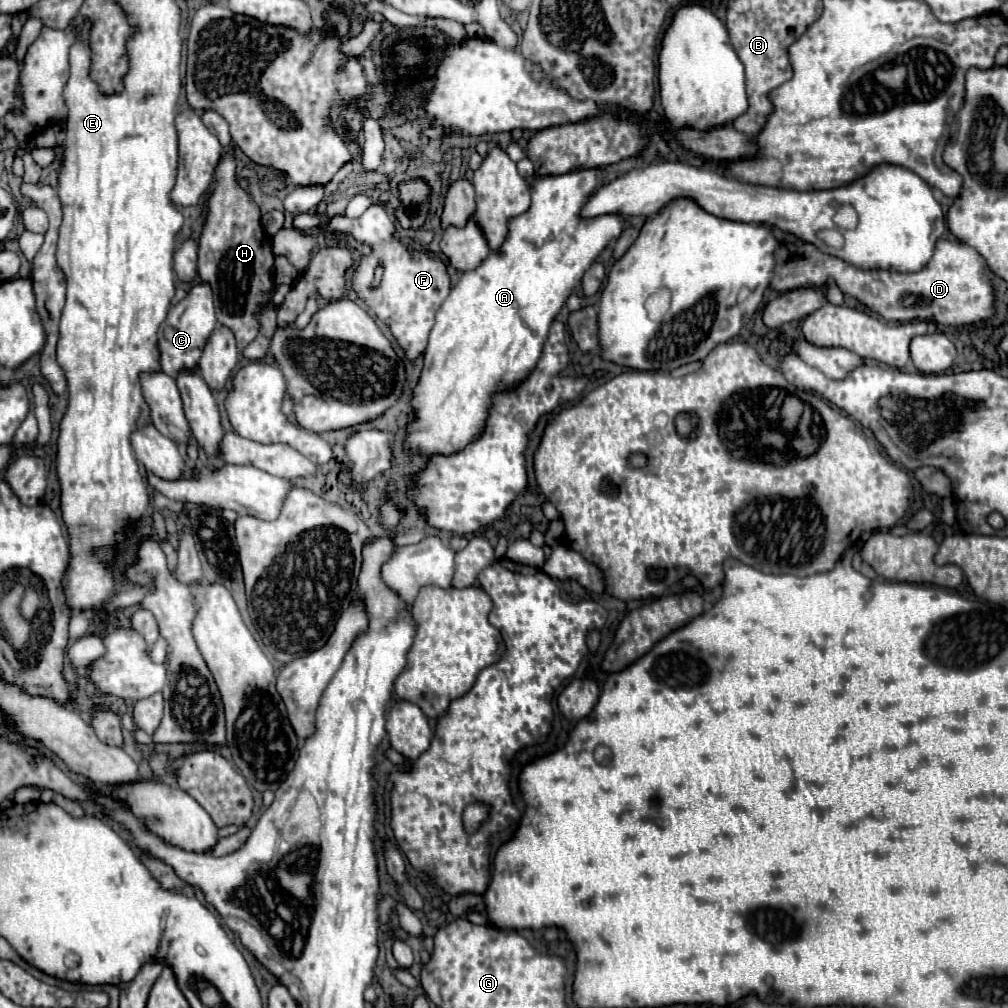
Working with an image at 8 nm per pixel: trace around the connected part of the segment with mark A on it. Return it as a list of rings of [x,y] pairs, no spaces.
[[[604,167],[572,169],[564,175],[542,175],[530,183],[532,205],[526,213],[508,221],[508,235],[500,249],[492,251],[476,269],[464,271],[450,295],[436,313],[436,325],[430,331],[428,347],[424,353],[424,367],[414,389],[414,421],[410,425],[408,449],[412,453],[452,453],[468,445],[484,431],[484,419],[488,417],[488,403],[494,391],[514,387],[528,377],[528,371],[536,367],[542,345],[548,335],[548,327],[556,313],[580,283],[584,271],[594,259],[622,235],[626,217],[618,213],[582,217],[580,211],[586,201],[596,193],[606,177]]]

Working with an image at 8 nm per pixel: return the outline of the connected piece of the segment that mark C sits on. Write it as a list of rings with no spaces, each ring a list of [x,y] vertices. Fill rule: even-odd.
[[[194,283],[188,295],[168,311],[166,321],[160,325],[158,351],[160,351],[162,371],[176,377],[180,371],[196,369],[204,343],[214,327],[216,327],[216,319],[214,319],[214,305],[212,305],[212,289],[208,287],[208,283]]]

